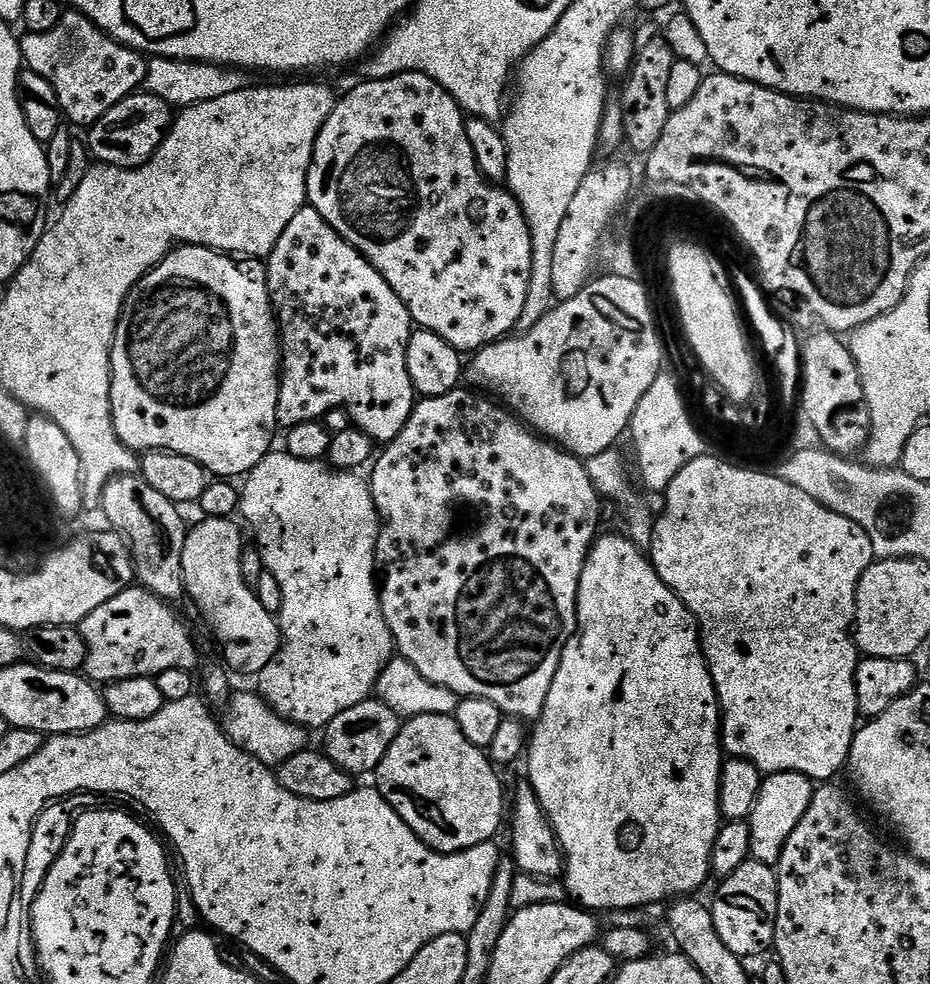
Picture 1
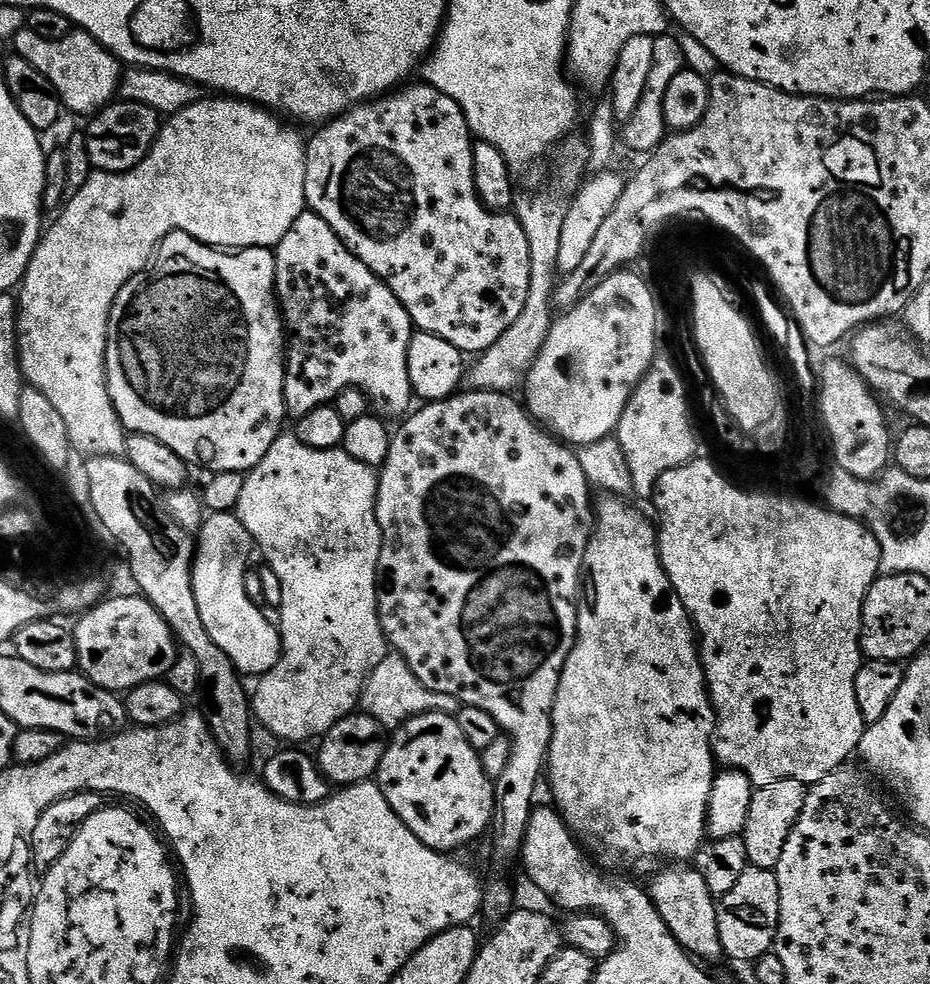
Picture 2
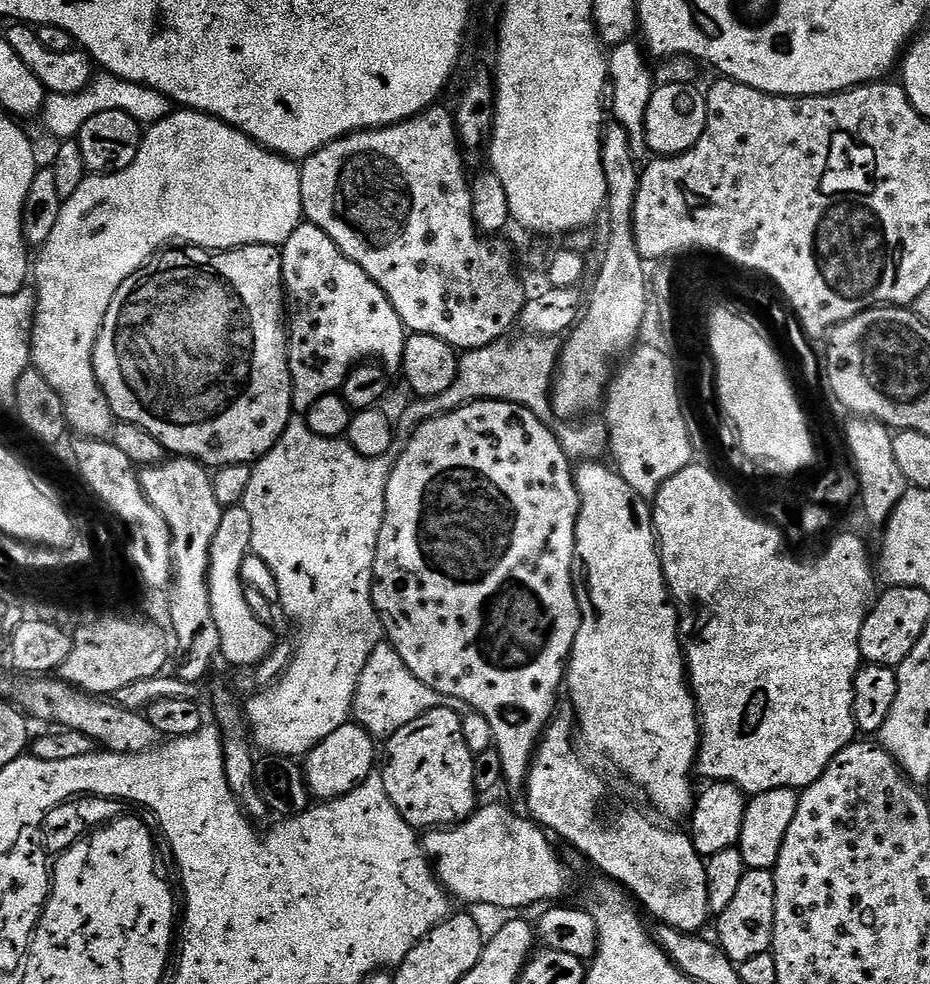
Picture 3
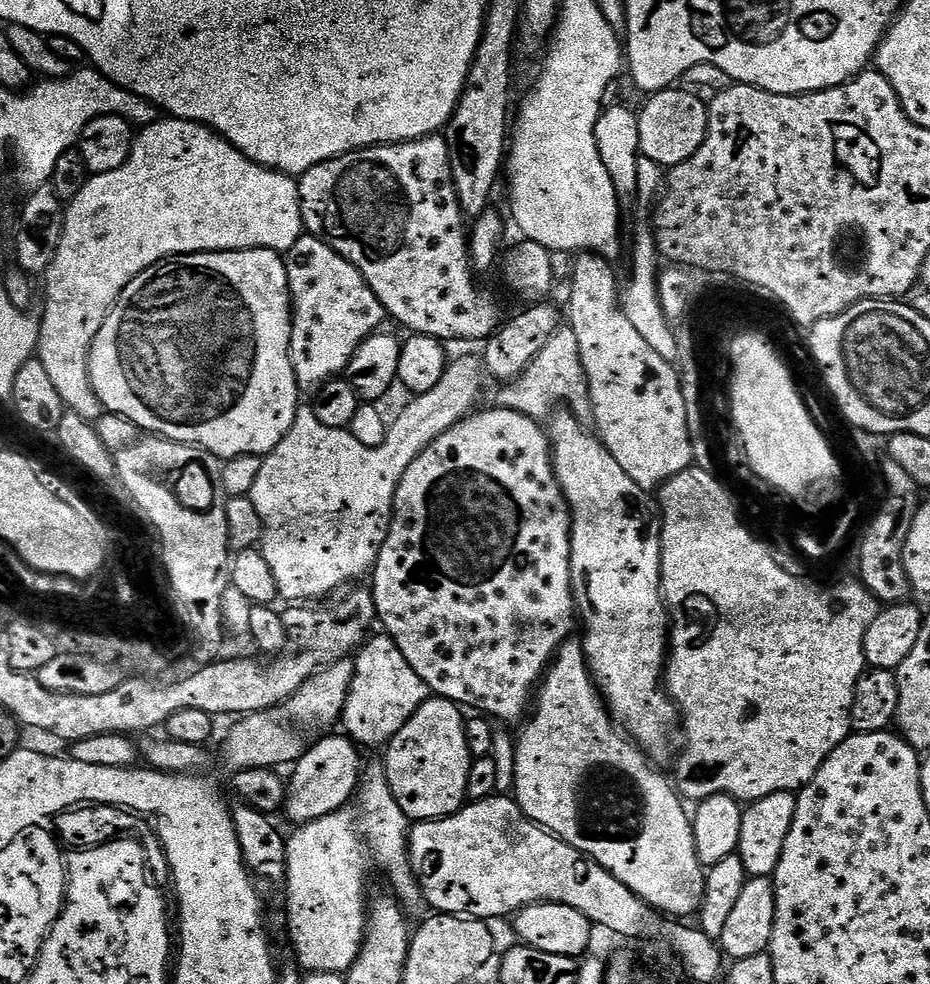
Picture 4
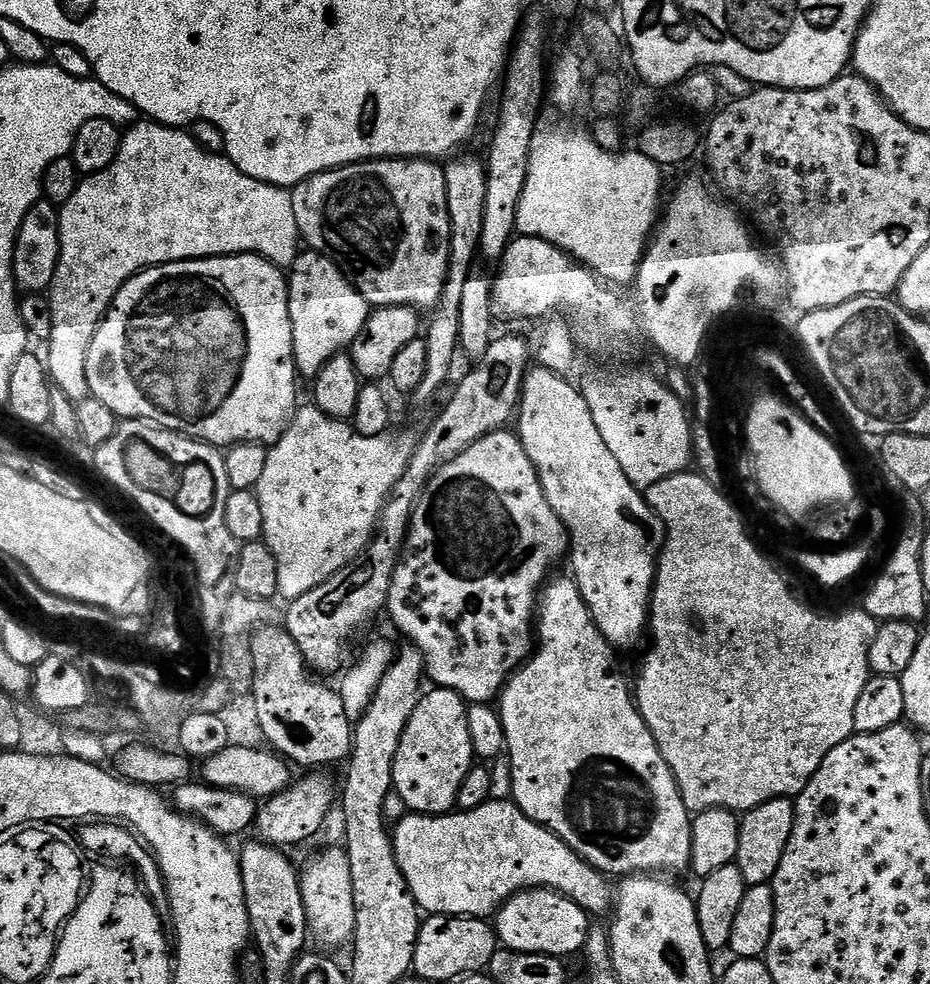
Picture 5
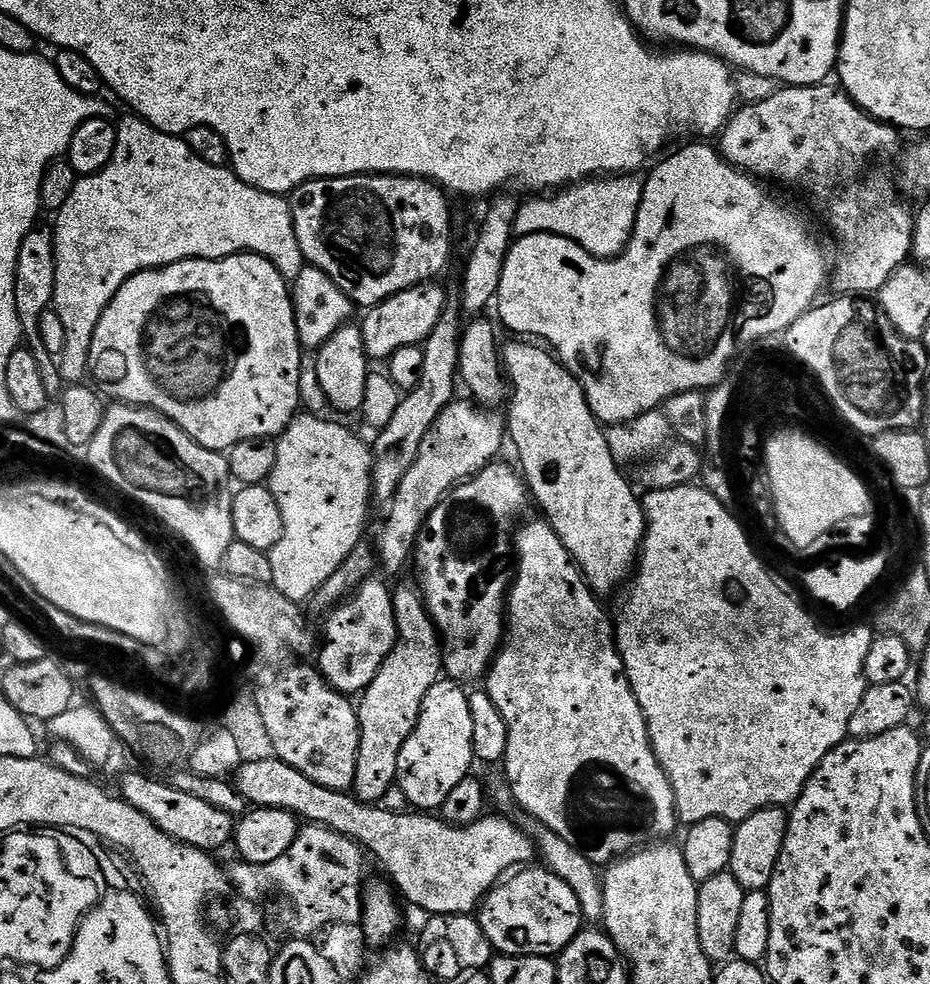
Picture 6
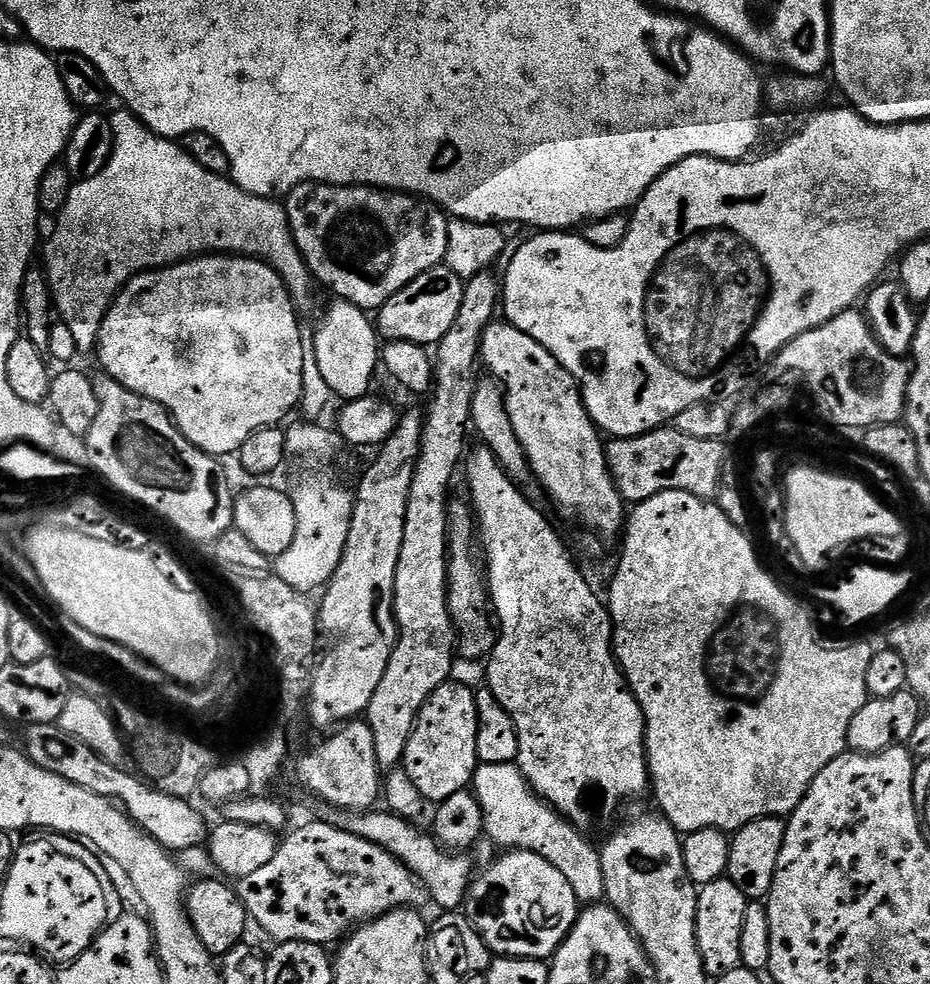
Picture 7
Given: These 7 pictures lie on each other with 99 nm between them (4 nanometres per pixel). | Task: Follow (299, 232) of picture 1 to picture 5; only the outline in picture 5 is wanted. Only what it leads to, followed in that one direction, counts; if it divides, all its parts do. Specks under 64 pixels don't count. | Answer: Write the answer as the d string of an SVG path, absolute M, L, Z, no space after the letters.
M301 251L292 263L287 282L296 370L301 377L314 378L330 358L351 349L358 334L362 334L362 326L366 326L370 305L343 270L320 252Z

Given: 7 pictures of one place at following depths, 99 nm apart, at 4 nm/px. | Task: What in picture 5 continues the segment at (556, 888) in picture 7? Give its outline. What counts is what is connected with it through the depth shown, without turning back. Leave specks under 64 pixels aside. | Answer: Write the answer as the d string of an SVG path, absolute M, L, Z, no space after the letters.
M534 888L511 896L494 916L496 939L507 951L569 958L588 942L590 917L570 898L547 888Z

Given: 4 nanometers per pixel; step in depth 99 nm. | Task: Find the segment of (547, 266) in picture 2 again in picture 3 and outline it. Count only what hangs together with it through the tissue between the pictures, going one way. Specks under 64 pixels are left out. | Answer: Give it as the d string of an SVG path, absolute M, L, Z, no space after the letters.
M524 334L521 337L521 340L509 339L507 342L497 342L488 344L485 348L465 351L459 357L456 377L450 390L431 398L413 399L404 412L402 423L408 430L412 430L431 416L452 412L455 408L461 408L475 400L501 400L517 404L529 408L539 420L547 421L553 415L552 390L562 344L555 336Z

